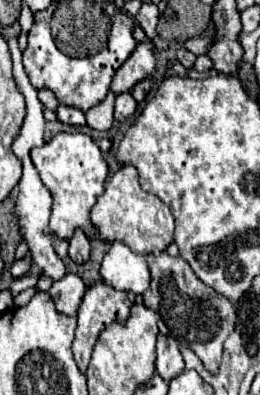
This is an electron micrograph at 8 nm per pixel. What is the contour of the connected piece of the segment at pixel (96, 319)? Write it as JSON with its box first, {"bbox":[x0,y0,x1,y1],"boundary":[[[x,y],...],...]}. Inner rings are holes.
{"bbox":[72,283,136,373],"boundary":[[[96,283],[96,285],[88,287],[88,291],[84,293],[82,303],[78,307],[78,327],[76,327],[76,339],[72,343],[72,353],[74,353],[74,359],[82,373],[88,367],[88,357],[92,355],[92,345],[96,343],[100,329],[104,329],[104,325],[110,325],[112,321],[126,321],[130,307],[134,305],[134,297],[136,297],[134,293],[116,291],[108,283]]]}

